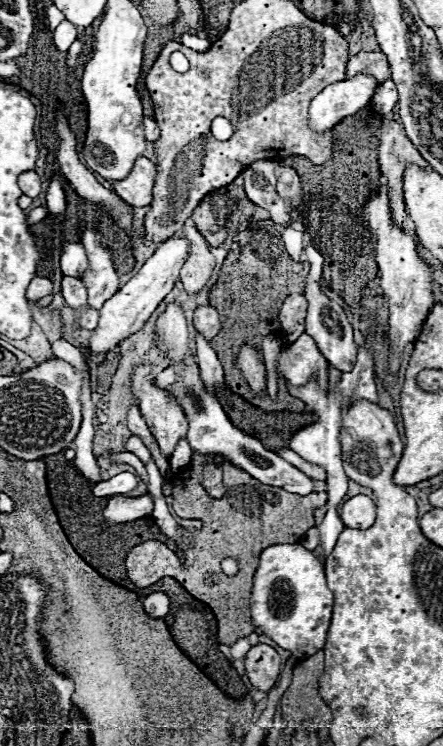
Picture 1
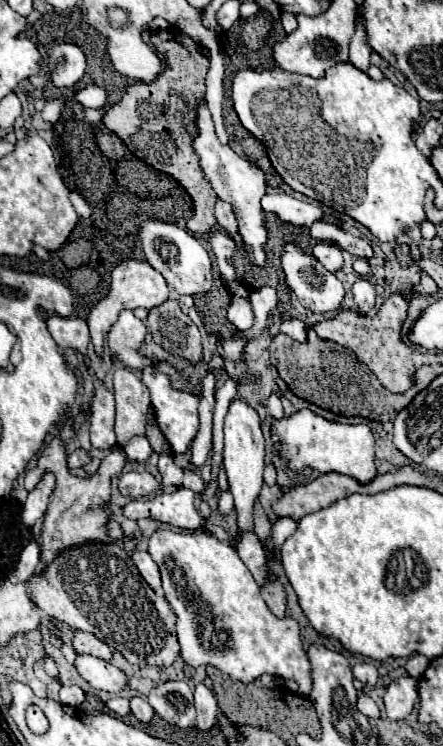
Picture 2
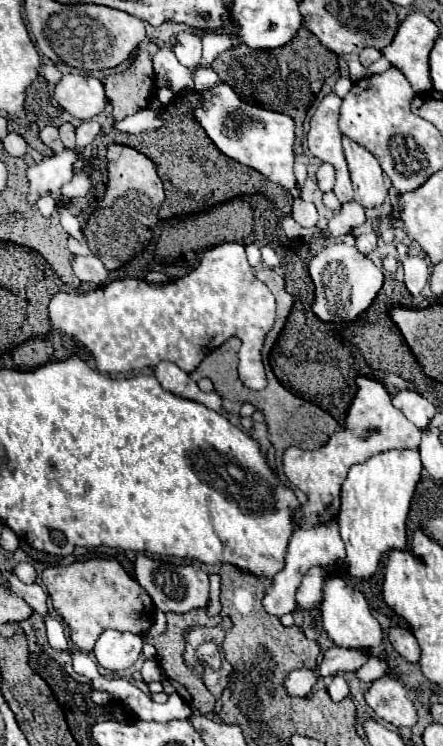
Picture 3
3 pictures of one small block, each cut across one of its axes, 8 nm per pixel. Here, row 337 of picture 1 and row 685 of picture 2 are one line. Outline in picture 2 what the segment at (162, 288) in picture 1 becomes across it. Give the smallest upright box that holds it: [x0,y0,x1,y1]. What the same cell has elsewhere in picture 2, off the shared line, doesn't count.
[76,656,128,694]

